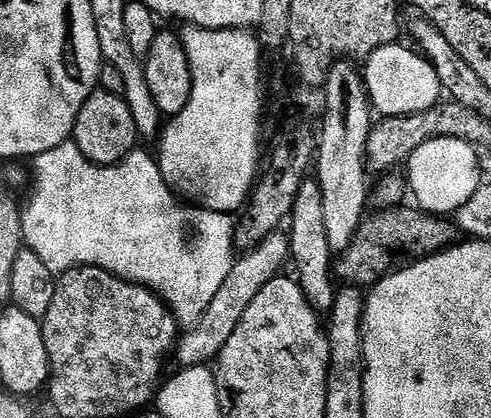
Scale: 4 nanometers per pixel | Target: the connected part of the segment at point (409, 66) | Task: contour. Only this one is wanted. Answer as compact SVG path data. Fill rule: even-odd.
M402 43L377 48L366 58L362 74L367 98L379 118L416 115L419 109L432 108L444 93L432 63L417 50L412 51Z

